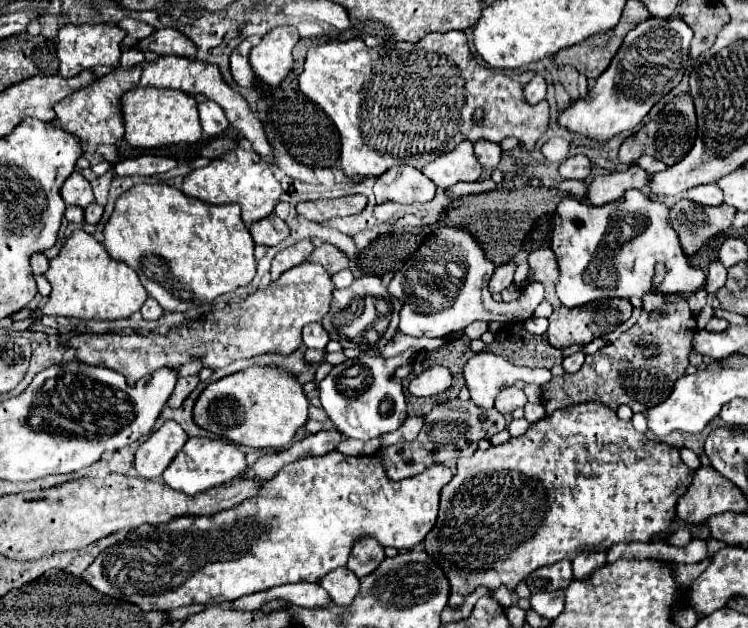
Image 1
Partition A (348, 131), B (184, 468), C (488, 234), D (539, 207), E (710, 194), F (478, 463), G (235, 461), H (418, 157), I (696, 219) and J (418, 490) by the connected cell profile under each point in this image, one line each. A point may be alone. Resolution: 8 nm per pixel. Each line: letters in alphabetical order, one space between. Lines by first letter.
A H
B G
C D
E
F
I
J

